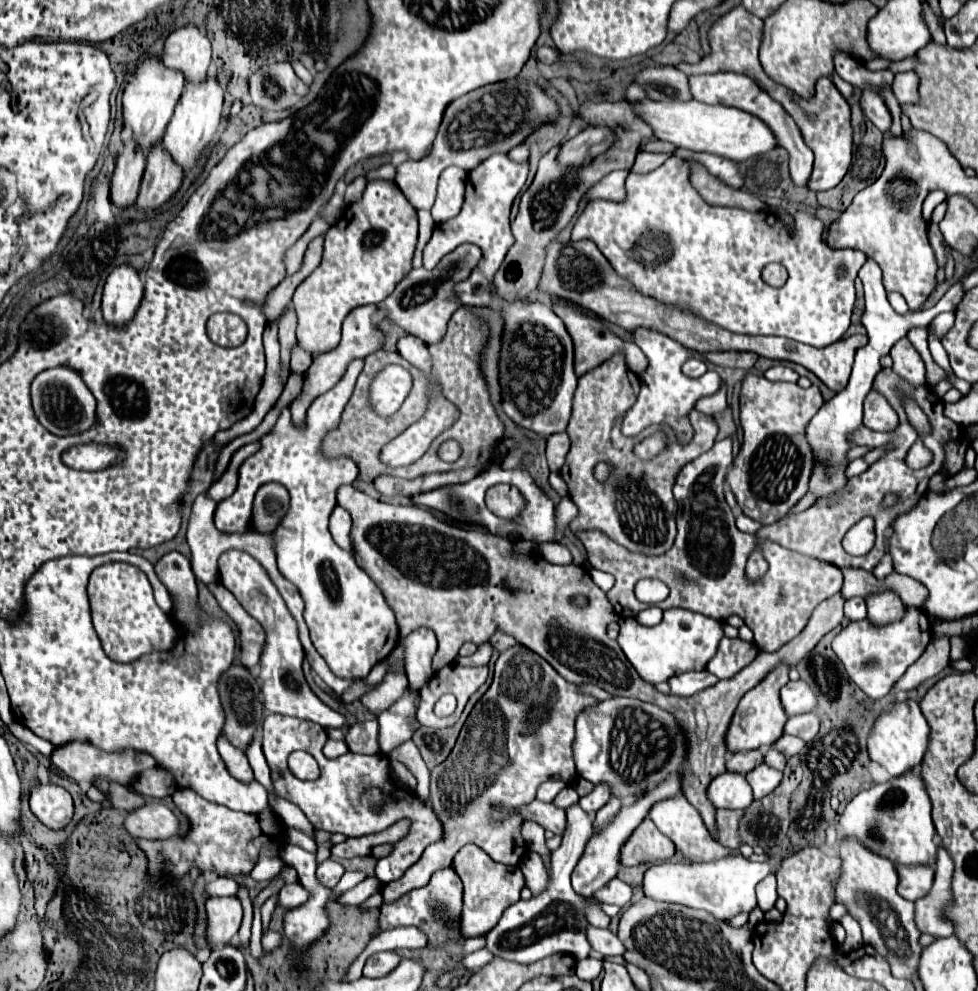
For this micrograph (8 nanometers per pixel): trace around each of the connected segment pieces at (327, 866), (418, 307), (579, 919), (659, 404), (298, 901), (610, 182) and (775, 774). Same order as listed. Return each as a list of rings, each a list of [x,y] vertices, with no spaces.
[[[325,860],[319,868],[317,868],[317,876],[319,876],[319,882],[321,884],[327,884],[329,888],[333,888],[339,880],[341,880],[341,876],[343,876],[343,866],[339,864],[339,862],[335,862],[335,860]]]
[[[463,244],[457,250],[453,250],[451,254],[447,254],[437,264],[437,268],[431,272],[425,268],[409,270],[407,276],[403,276],[403,280],[395,286],[391,296],[387,296],[383,300],[383,306],[387,310],[385,316],[393,324],[403,328],[407,334],[421,338],[425,344],[437,344],[437,340],[441,340],[445,336],[451,314],[459,308],[459,304],[451,296],[451,290],[457,282],[465,280],[471,274],[471,270],[477,266],[479,258],[481,258],[481,250],[477,246]]]
[[[573,804],[567,808],[567,832],[563,834],[561,846],[551,854],[551,878],[549,886],[543,894],[531,898],[531,900],[519,900],[517,904],[509,906],[499,924],[487,932],[487,948],[505,960],[531,964],[535,960],[547,958],[557,952],[569,952],[577,958],[587,958],[591,952],[591,946],[585,938],[585,926],[587,920],[583,916],[583,898],[575,894],[571,888],[571,872],[575,864],[579,862],[579,856],[583,854],[583,848],[587,840],[593,836],[591,818],[587,812],[581,810],[579,804]]]
[[[637,328],[633,332],[633,338],[635,338],[635,344],[639,344],[639,348],[649,358],[649,368],[641,376],[643,386],[641,386],[639,400],[625,414],[621,432],[625,436],[637,436],[639,432],[643,432],[651,424],[669,424],[669,428],[677,434],[677,442],[687,444],[691,440],[691,436],[693,436],[693,428],[689,424],[689,412],[695,408],[695,402],[699,398],[713,396],[721,388],[723,380],[719,378],[719,374],[703,374],[697,380],[687,378],[681,372],[681,366],[691,356],[691,350],[687,350],[685,346],[681,346],[679,342],[667,338],[661,332]]]
[[[298,882],[293,884],[285,884],[278,894],[279,904],[286,909],[296,908],[305,903],[310,897],[310,893],[300,888]]]
[[[611,172],[607,178],[603,178],[599,184],[595,184],[587,192],[587,200],[595,198],[605,198],[605,200],[615,200],[621,202],[625,200],[625,178],[629,172]]]
[[[759,764],[759,766],[753,768],[745,778],[747,778],[747,782],[751,784],[753,798],[755,798],[755,800],[761,800],[763,796],[771,794],[771,792],[777,788],[777,784],[781,782],[783,774],[781,774],[779,770],[775,770],[775,768],[769,768],[767,764]]]

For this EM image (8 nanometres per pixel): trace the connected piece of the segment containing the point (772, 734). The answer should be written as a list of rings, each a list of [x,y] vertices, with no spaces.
[[[775,668],[775,672],[771,672],[771,676],[767,676],[767,680],[763,680],[763,684],[757,684],[755,688],[751,688],[751,692],[747,692],[743,696],[743,700],[739,702],[739,708],[735,710],[731,726],[727,730],[727,750],[729,752],[767,748],[783,734],[787,714],[779,700],[779,688],[789,682],[787,672],[789,672],[789,668]]]

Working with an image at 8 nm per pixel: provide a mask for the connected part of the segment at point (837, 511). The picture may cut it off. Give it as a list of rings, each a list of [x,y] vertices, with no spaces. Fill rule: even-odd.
[[[881,368],[879,370],[879,374],[873,380],[873,390],[879,392],[881,396],[885,396],[887,402],[891,404],[891,408],[895,408],[895,412],[899,416],[899,428],[895,428],[895,432],[875,432],[875,430],[869,430],[869,428],[863,426],[863,428],[859,428],[859,432],[855,432],[855,446],[867,446],[869,450],[873,450],[873,448],[881,448],[881,446],[891,442],[891,450],[887,450],[863,474],[851,478],[847,482],[847,488],[843,488],[843,496],[831,496],[831,500],[817,500],[813,506],[809,506],[807,510],[797,512],[797,514],[789,512],[787,516],[783,516],[783,520],[759,528],[755,532],[757,540],[761,540],[761,542],[763,540],[777,542],[783,548],[807,554],[811,558],[817,558],[817,560],[823,560],[823,562],[829,562],[829,564],[835,564],[839,568],[853,566],[853,568],[873,570],[877,566],[877,562],[883,558],[883,554],[887,550],[885,548],[885,536],[883,536],[885,528],[891,526],[895,516],[911,510],[917,504],[917,500],[927,492],[931,476],[941,470],[941,464],[943,464],[943,458],[945,458],[943,444],[947,440],[953,440],[955,436],[959,436],[961,426],[945,416],[943,401],[933,399],[933,394],[929,392],[931,390],[929,386],[911,388],[911,384],[907,384],[907,380],[899,380],[899,376],[895,376],[895,372],[891,368]],[[901,388],[909,388],[907,396],[913,398],[921,406],[921,410],[927,414],[927,418],[929,418],[929,422],[933,426],[933,434],[923,438],[925,448],[933,452],[933,460],[931,460],[929,466],[925,466],[921,470],[911,470],[905,464],[905,456],[907,456],[909,448],[913,446],[913,442],[917,440],[917,432],[911,428],[911,424],[909,424],[909,420],[905,416],[905,410],[901,406],[901,400],[897,396],[897,390],[901,390]],[[935,405],[937,405],[937,412],[935,412]],[[887,494],[895,494],[897,496],[897,504],[893,504],[891,508],[883,508],[883,498]],[[865,514],[871,514],[875,518],[875,546],[865,556],[851,556],[851,554],[847,554],[843,550],[841,540],[843,540],[843,536],[847,534],[847,530],[851,526],[855,526],[861,518],[865,518]]]

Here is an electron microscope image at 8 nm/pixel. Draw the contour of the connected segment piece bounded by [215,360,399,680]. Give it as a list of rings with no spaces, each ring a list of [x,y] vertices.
[[[353,360],[337,386],[313,400],[303,426],[293,426],[289,410],[283,410],[273,430],[261,438],[261,450],[241,464],[237,490],[219,502],[215,510],[215,526],[221,532],[245,534],[249,532],[253,498],[259,486],[279,482],[289,490],[289,512],[273,532],[277,536],[277,566],[279,572],[299,588],[305,600],[305,622],[315,650],[335,676],[347,680],[365,678],[377,662],[389,656],[399,638],[395,614],[383,600],[381,590],[355,564],[355,558],[333,542],[329,532],[329,516],[337,506],[337,488],[341,484],[351,484],[359,470],[347,456],[323,456],[321,444],[325,434],[339,426],[341,412],[353,394],[361,368],[363,360]]]

